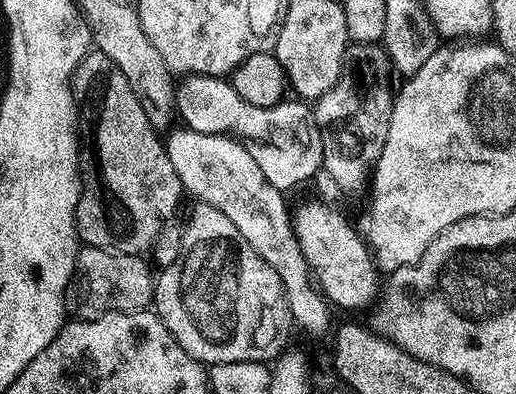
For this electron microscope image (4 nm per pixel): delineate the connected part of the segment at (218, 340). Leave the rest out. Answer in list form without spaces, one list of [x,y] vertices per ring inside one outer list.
[[[197,203],[192,221],[187,222],[178,255],[172,265],[165,267],[156,280],[154,311],[170,334],[193,360],[205,366],[222,362],[272,362],[289,347],[288,335],[294,331],[284,283],[274,270],[238,234],[238,226],[209,204]]]

